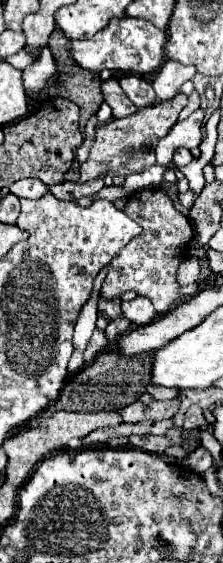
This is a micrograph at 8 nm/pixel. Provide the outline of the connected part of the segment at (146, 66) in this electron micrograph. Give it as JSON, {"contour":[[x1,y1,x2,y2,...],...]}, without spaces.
{"contour":[[115,18,107,24,107,28,95,34,89,40,75,40,69,44,71,56,75,64,79,64,87,72,101,72,101,70,119,70,119,72,133,72,133,74,149,74,157,70,165,62,165,30,155,28,147,20,141,18]]}

